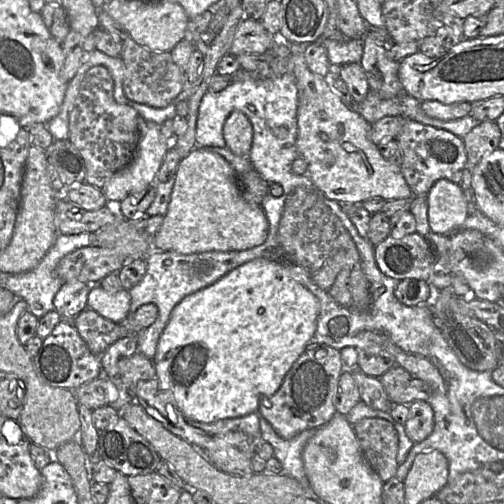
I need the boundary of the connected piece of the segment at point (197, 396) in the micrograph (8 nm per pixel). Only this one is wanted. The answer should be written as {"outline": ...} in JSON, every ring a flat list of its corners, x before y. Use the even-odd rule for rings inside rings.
{"outline":[[257,258,210,286,184,297,172,310,157,345,154,365,162,389,169,391,186,419,210,423,257,412,263,397,271,397,314,336,319,301,289,273,280,260]]}

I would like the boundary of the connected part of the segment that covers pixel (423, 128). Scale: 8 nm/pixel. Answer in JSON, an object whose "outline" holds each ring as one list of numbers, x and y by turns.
{"outline":[[403,119,402,128,395,139,402,150,401,171,413,196,427,196,433,184,442,178,460,184,468,161,462,138,445,129]]}

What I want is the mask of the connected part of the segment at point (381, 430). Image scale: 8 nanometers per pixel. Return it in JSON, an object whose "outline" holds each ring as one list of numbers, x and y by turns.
{"outline":[[363,418,354,424,361,451,383,483,396,477,398,433,382,418]]}

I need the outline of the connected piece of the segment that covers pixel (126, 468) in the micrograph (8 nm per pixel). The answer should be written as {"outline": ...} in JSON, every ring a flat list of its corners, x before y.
{"outline":[[119,417,114,425,109,425,106,429,99,431,98,446,101,458,127,477,157,472,162,461,152,444,130,427,122,417]]}

